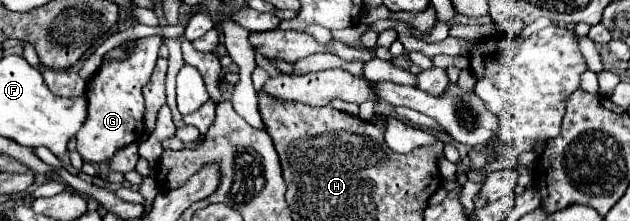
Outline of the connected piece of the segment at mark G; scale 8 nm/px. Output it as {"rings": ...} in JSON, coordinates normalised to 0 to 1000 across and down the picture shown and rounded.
{"rings":[[[225,167],[213,195],[213,231],[197,276],[175,276],[168,285],[152,348],[137,385],[140,439],[140,538],[133,548],[130,584],[121,611],[121,665],[133,729],[168,738],[175,710],[206,656],[216,647],[229,611],[229,430],[225,403],[232,394],[244,276],[251,258],[251,213],[257,204],[257,167]]]}

